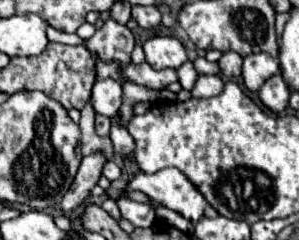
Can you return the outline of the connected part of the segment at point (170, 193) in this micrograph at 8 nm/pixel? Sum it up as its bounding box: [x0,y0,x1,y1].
[124,168,208,222]

